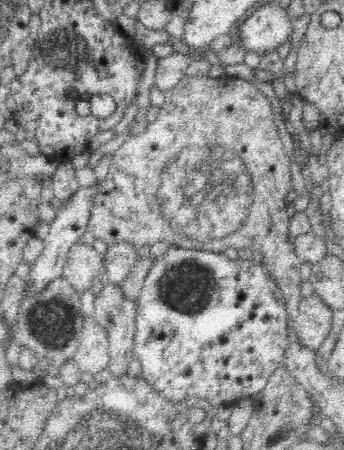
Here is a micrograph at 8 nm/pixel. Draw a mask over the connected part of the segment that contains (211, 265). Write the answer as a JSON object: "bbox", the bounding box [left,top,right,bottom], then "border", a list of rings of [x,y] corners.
{"bbox":[133,247,289,408],"border":[[[185,247],[169,248],[164,254],[155,258],[136,301],[137,328],[135,328],[133,352],[135,352],[135,358],[141,362],[145,381],[169,401],[189,403],[193,397],[196,397],[198,400],[205,400],[210,407],[218,408],[220,405],[225,406],[228,402],[239,401],[243,397],[252,398],[265,388],[269,378],[276,374],[276,371],[282,369],[283,354],[285,354],[285,348],[289,344],[288,314],[285,311],[284,294],[281,293],[277,281],[271,278],[265,267],[262,264],[255,263],[252,258],[232,260],[227,258],[225,254],[217,254],[217,252],[211,250]]]}

